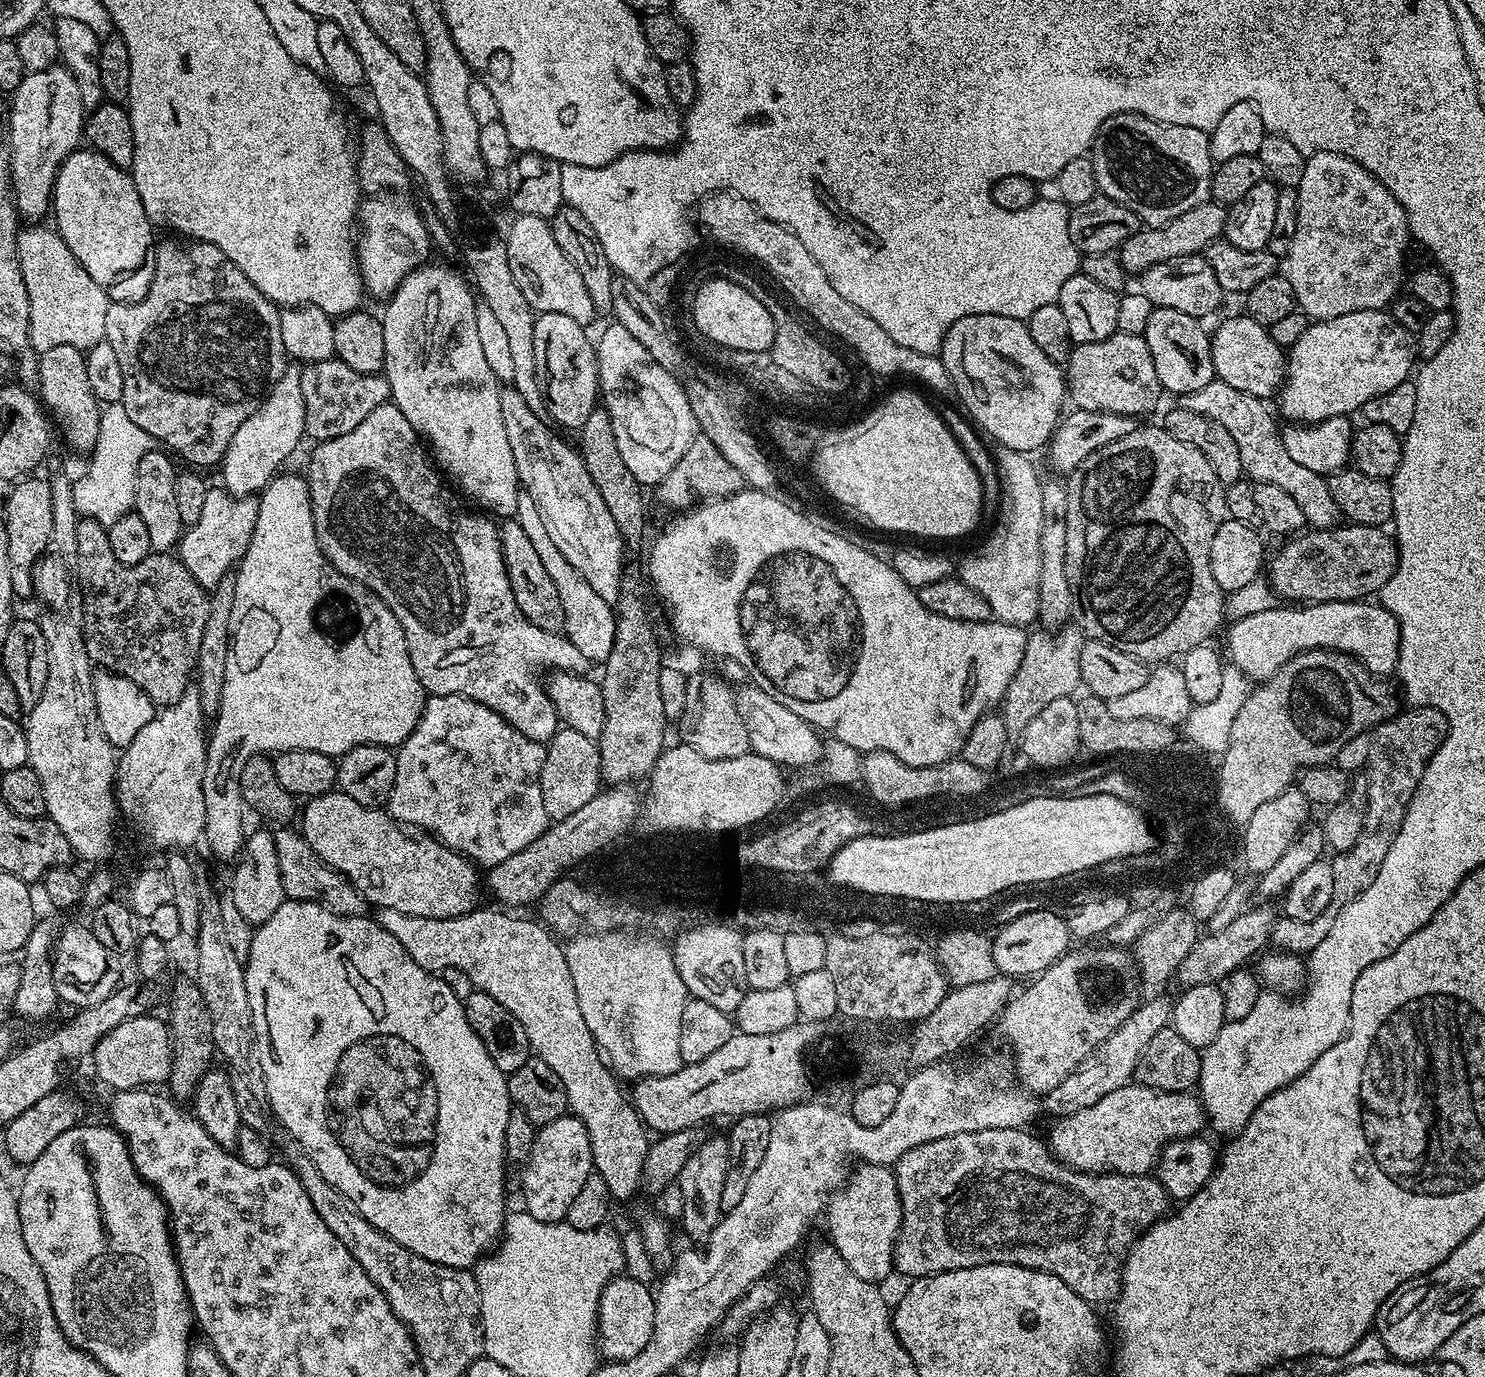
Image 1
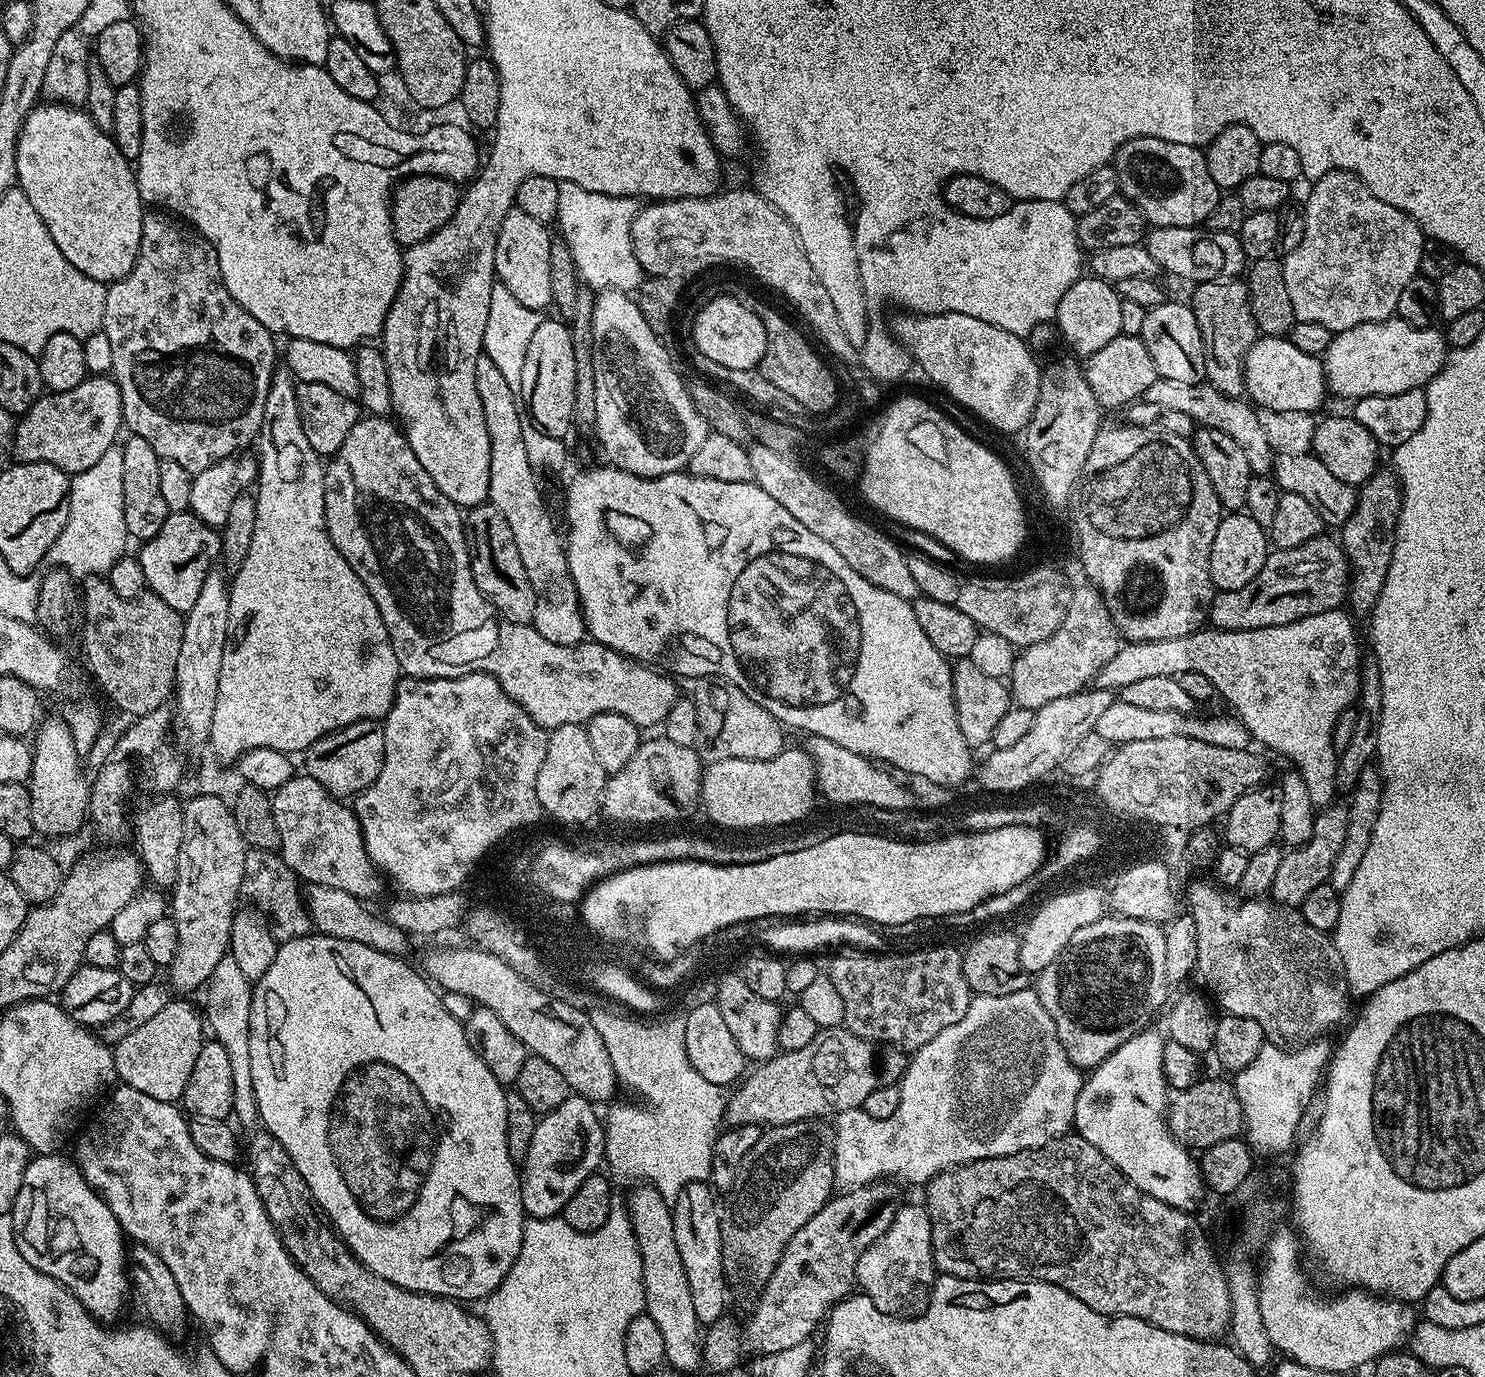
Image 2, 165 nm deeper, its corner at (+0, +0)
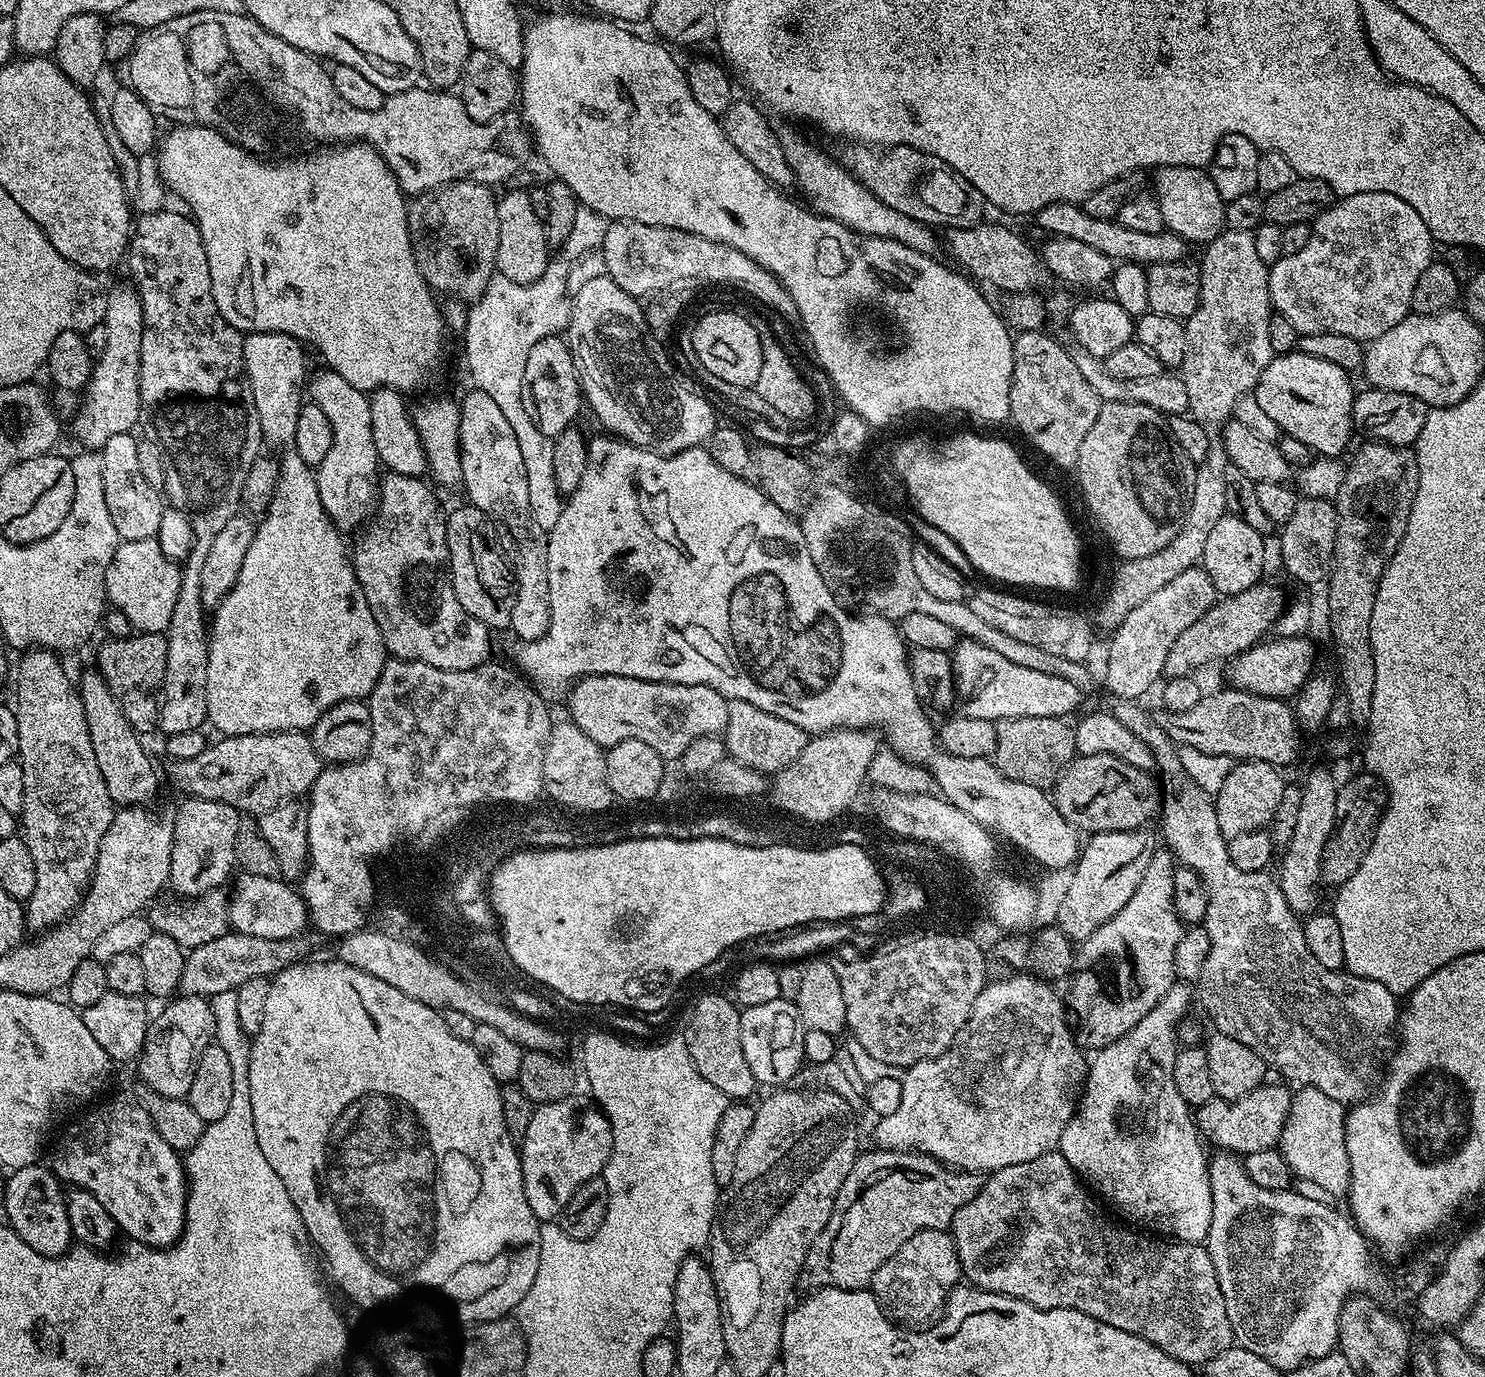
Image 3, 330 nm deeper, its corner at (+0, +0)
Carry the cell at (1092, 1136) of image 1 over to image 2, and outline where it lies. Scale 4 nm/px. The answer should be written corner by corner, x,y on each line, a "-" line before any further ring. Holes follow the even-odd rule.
1201,1078
1194,1086
1177,1091
1171,1097
1168,1128
1181,1144
1192,1150
1203,1150
1223,1140
1235,1140
1244,1126
1242,1106
1235,1087
1224,1080

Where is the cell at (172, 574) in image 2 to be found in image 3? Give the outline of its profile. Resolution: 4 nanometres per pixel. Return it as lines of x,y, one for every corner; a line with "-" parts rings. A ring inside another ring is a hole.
156,539
123,541
116,547
114,558
106,570
104,594
107,603
115,611
126,614
136,632
167,633
170,618
174,614
174,602
178,598
181,571
177,561
162,554

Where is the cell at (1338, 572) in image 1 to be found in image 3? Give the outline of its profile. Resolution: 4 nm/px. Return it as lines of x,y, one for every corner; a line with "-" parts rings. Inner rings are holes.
1267,582
1250,586
1250,590
1242,590
1242,594
1234,594
1233,596
1217,599
1216,604
1210,606
1210,610
1206,610
1206,614
1202,614
1202,618
1198,618
1198,622
1194,622
1191,626
1186,626
1186,630
1182,630
1182,634
1178,634
1178,639
1174,642
1174,646
1170,646
1170,654
1166,654
1164,676
1167,679
1191,676
1194,672
1192,668
1204,668
1207,664
1218,663
1219,660
1228,662
1235,657
1241,656
1243,652
1261,643
1269,635
1267,632
1271,628
1273,631
1277,627
1285,607
1286,599
1284,600
1283,594
1274,585
1267,584

